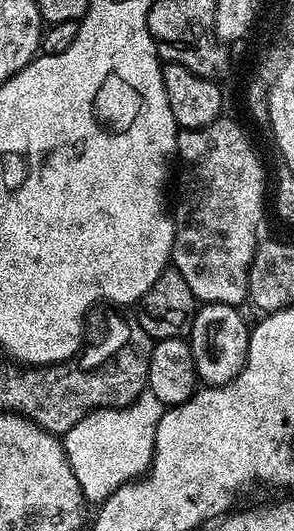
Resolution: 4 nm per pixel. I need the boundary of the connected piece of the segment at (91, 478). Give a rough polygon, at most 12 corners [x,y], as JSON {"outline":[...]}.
{"outline":[[87,410],[64,432],[83,495],[101,504],[154,456],[154,423]]}

